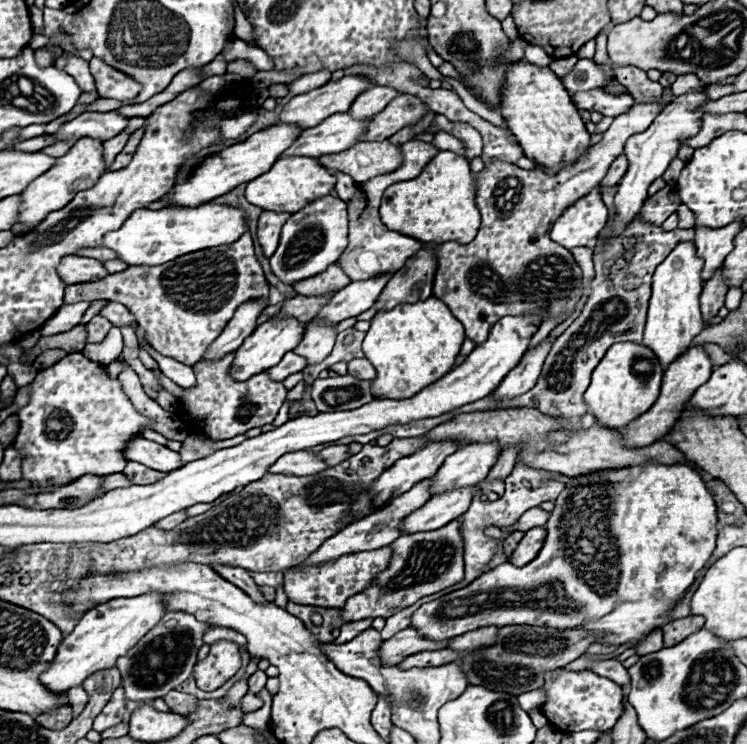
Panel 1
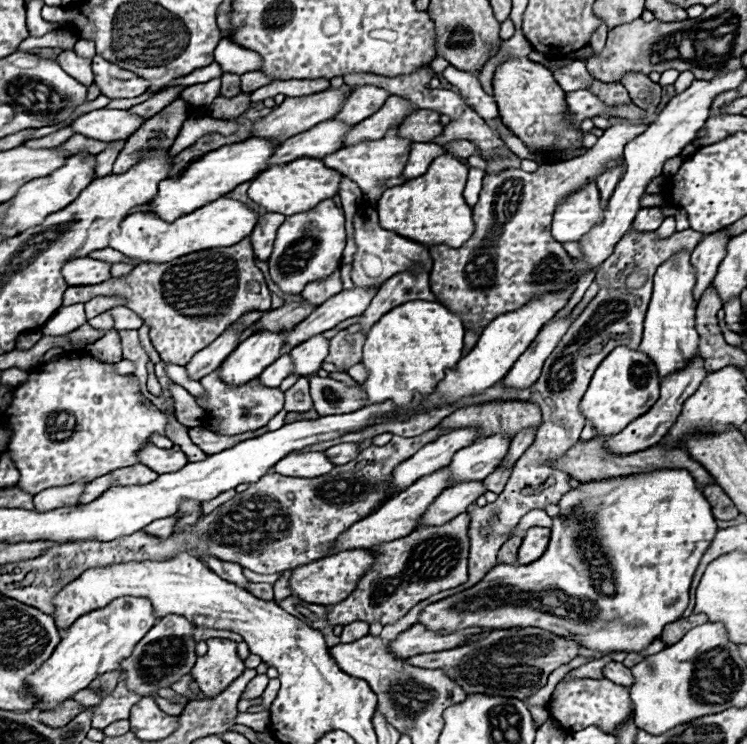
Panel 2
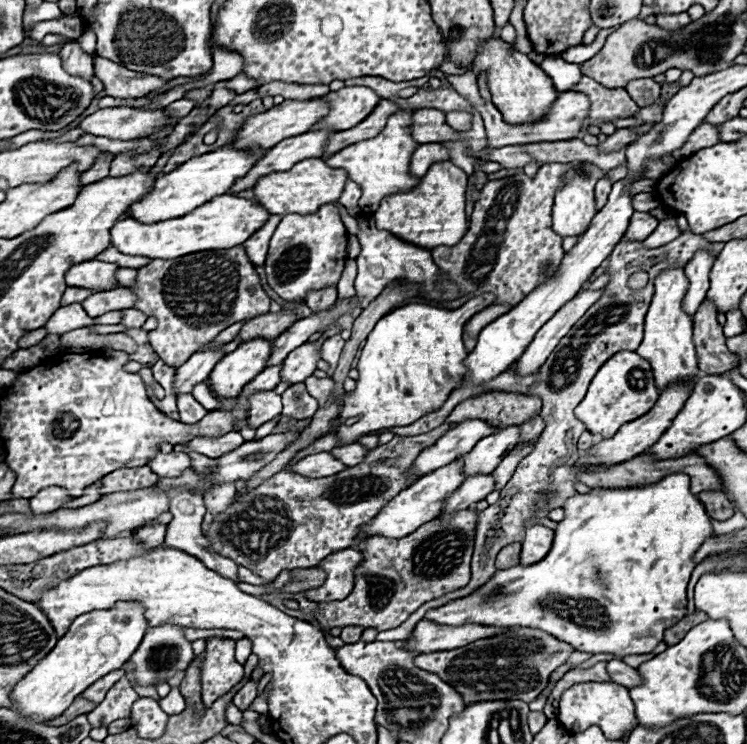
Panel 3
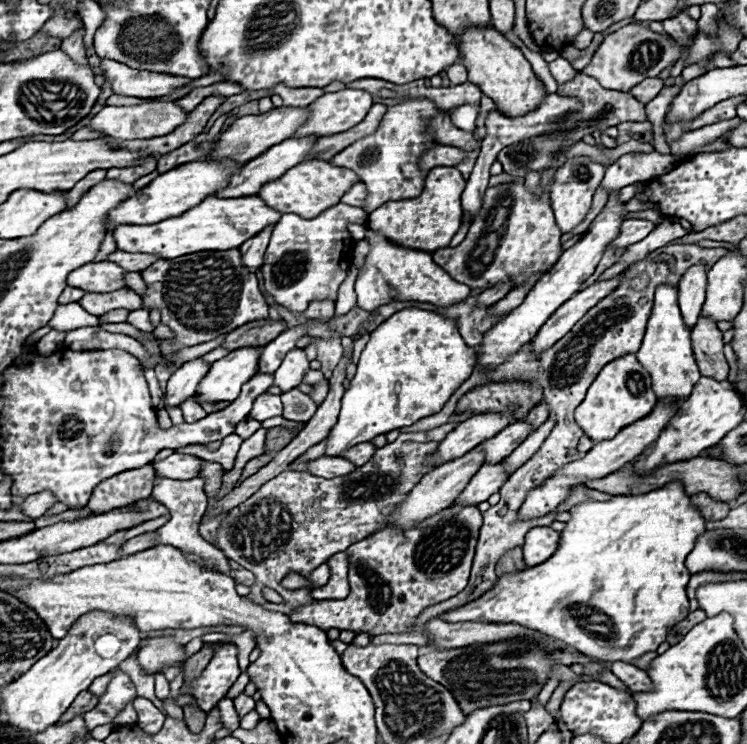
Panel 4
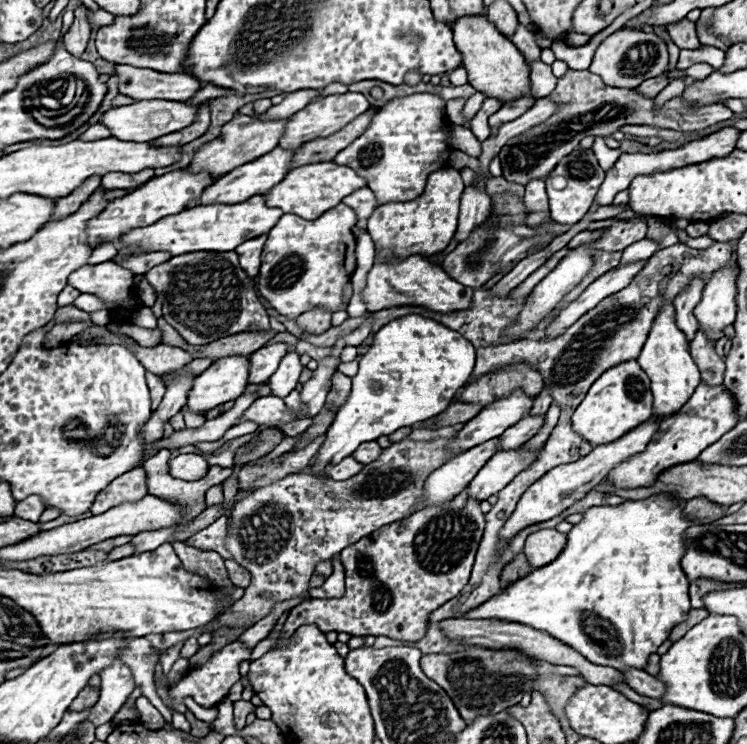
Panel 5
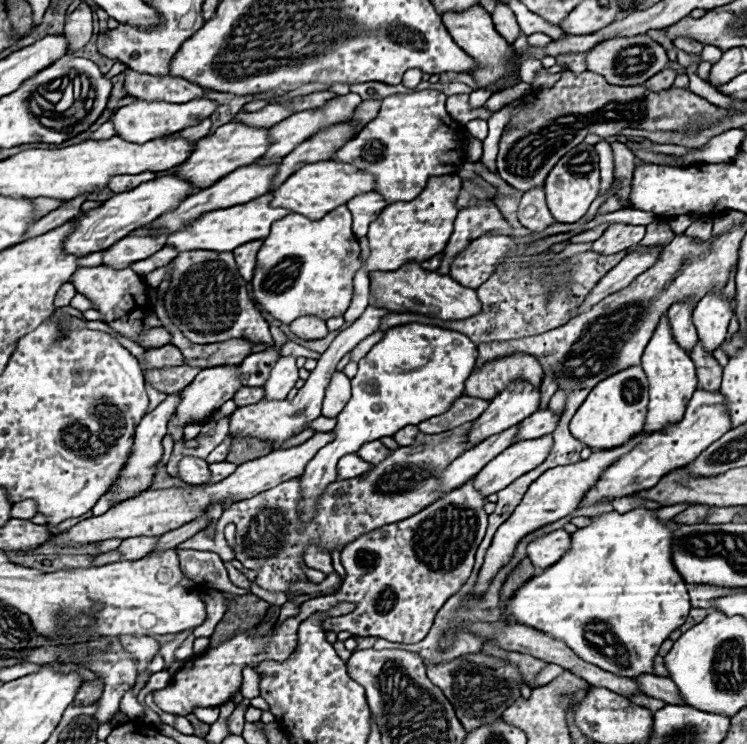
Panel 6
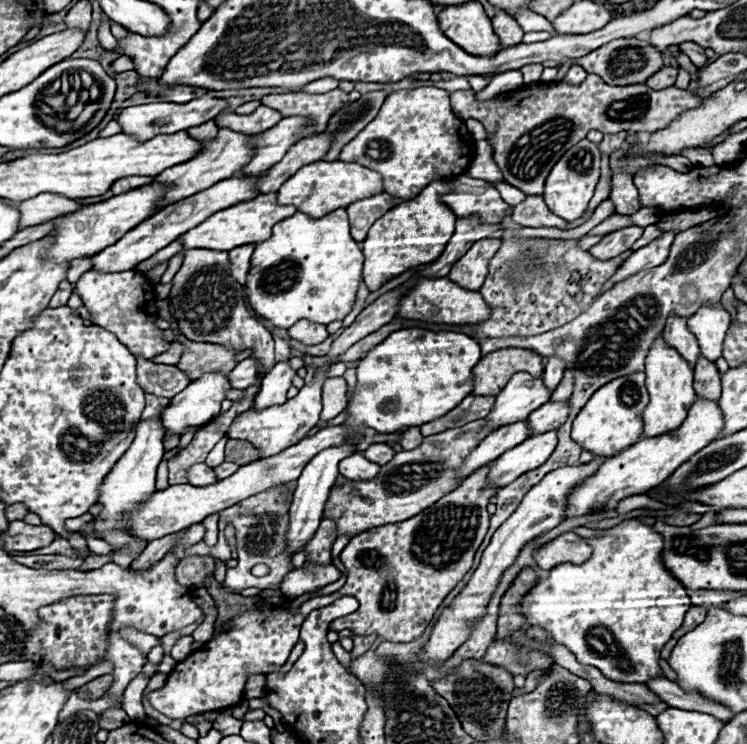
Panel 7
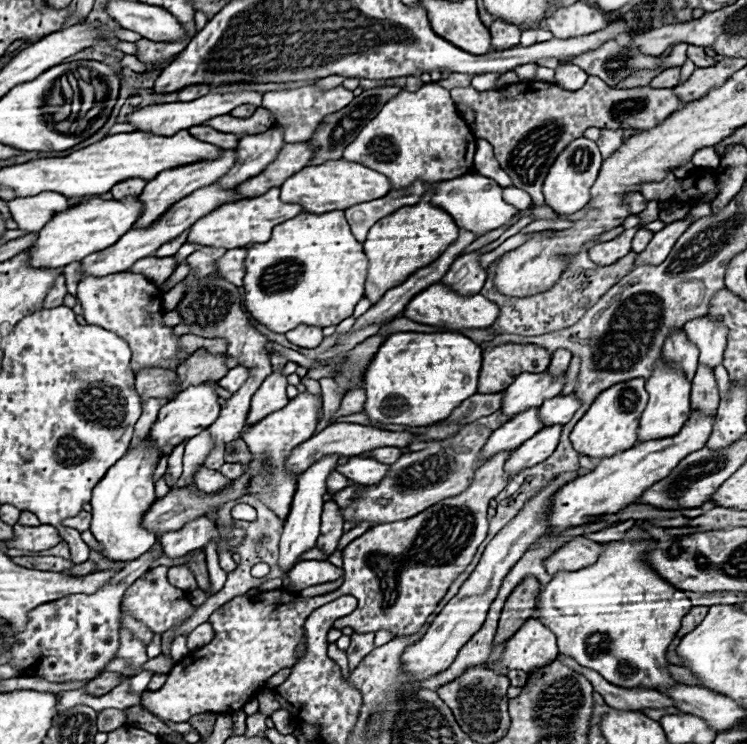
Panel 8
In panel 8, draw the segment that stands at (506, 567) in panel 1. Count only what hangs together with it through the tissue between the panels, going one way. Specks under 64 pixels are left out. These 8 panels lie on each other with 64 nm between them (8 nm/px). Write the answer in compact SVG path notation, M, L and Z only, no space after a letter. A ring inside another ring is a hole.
M630 528L630 530L626 530L626 534L624 534L624 538L622 540L616 540L616 542L604 542L602 546L604 546L604 552L600 552L600 556L598 556L598 560L594 562L594 564L590 564L590 566L586 566L586 568L580 568L580 570L562 570L562 572L556 572L554 576L552 576L552 580L546 584L546 586L542 586L540 588L540 594L538 594L538 598L536 598L536 608L534 608L534 612L538 612L540 616L538 616L538 620L542 622L542 624L546 624L554 634L556 634L556 638L558 638L558 650L562 652L562 654L566 654L566 656L572 656L580 666L586 666L586 668L592 668L592 670L596 670L596 672L600 672L610 684L616 684L616 686L622 686L622 688L660 688L660 686L674 686L676 682L670 678L670 674L668 674L668 670L666 670L666 666L668 666L668 660L666 660L666 648L670 646L670 642L674 640L674 636L676 636L676 632L678 632L678 628L680 628L680 620L686 616L686 612L690 612L690 608L692 608L692 604L690 604L690 600L686 598L686 594L682 592L682 590L678 590L678 588L674 588L672 584L668 584L656 570L652 570L652 566L648 564L648 560L646 560L646 554L648 554L648 550L650 550L650 542L652 544L656 544L654 542L654 538L642 538L646 532L642 530L642 528Z

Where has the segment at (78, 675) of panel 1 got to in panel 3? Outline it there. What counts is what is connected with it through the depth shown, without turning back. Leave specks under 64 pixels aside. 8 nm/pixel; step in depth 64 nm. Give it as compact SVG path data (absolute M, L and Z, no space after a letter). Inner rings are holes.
M118 602L110 610L94 610L78 616L52 652L14 686L12 700L16 702L16 712L40 724L62 714L90 684L112 670L120 670L142 642L146 630L144 608L134 602Z

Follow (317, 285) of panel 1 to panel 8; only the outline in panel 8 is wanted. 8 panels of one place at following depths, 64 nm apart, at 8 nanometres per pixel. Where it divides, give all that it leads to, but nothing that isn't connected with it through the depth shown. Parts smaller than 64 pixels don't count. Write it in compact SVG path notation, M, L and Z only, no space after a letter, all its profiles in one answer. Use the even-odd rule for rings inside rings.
M298 326L286 332L286 338L292 344L298 344L302 348L316 348L324 340L324 334L322 334L322 328L318 326Z

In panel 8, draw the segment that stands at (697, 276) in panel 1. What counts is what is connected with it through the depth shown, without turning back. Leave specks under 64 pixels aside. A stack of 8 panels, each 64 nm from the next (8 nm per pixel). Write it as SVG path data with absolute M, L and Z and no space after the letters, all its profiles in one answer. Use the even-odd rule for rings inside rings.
M662 356L654 362L652 374L646 380L646 390L650 394L648 406L642 412L638 426L638 442L640 440L658 440L658 436L674 436L682 424L690 418L690 380L680 368L670 366Z

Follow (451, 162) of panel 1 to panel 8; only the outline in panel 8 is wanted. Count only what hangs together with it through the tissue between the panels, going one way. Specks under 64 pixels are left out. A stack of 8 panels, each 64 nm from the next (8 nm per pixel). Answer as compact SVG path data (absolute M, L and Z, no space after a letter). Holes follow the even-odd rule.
M424 192L418 204L398 208L394 214L384 216L370 228L364 252L368 256L366 298L370 298L372 304L376 304L386 290L402 284L414 270L434 262L458 236L458 226L450 216L446 216L446 210L430 204L432 194L434 192Z

